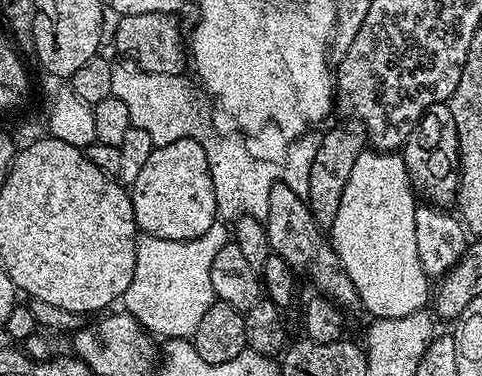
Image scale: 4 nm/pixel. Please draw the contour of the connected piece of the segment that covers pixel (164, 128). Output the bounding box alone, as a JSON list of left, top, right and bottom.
[112,65,196,147]

